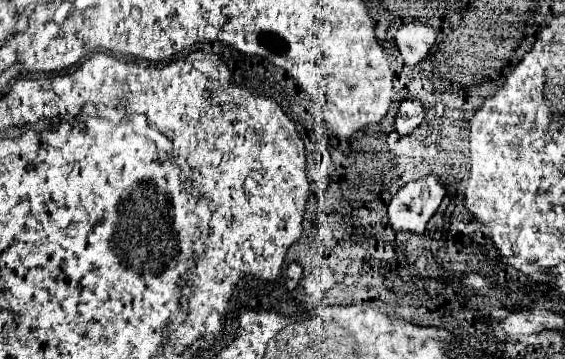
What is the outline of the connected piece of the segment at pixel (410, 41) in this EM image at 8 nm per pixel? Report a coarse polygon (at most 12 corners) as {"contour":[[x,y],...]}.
{"contour":[[405,24],[395,44],[405,64],[419,64],[437,32],[425,24]]}

